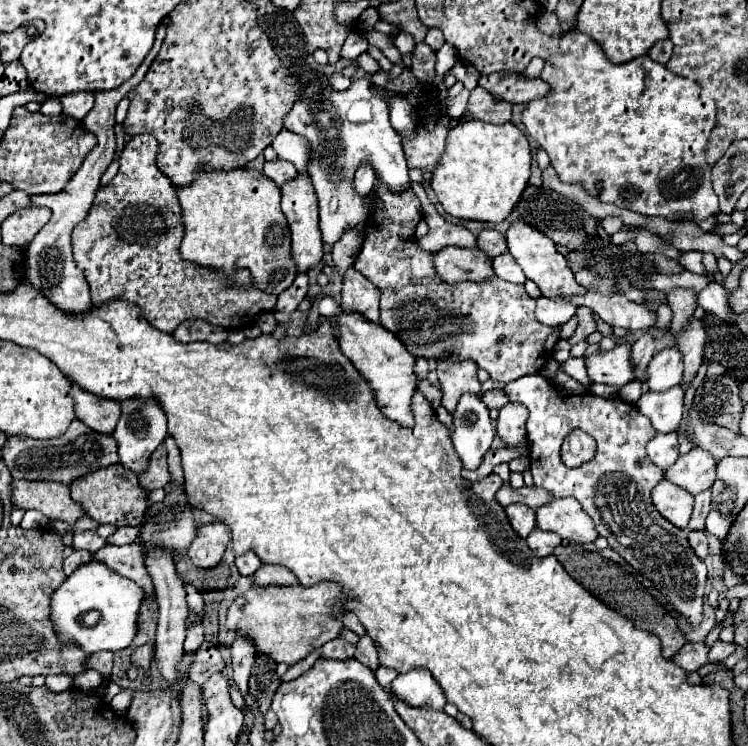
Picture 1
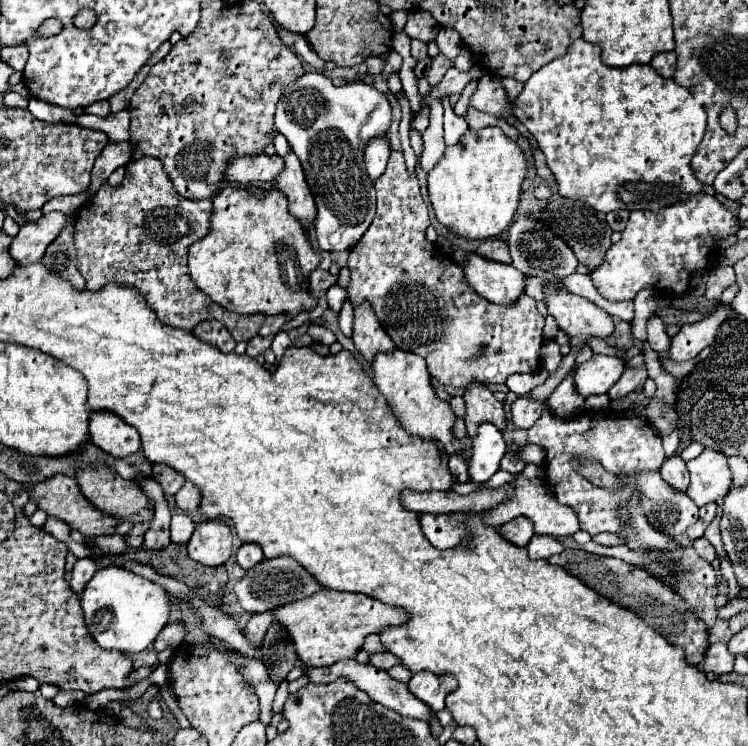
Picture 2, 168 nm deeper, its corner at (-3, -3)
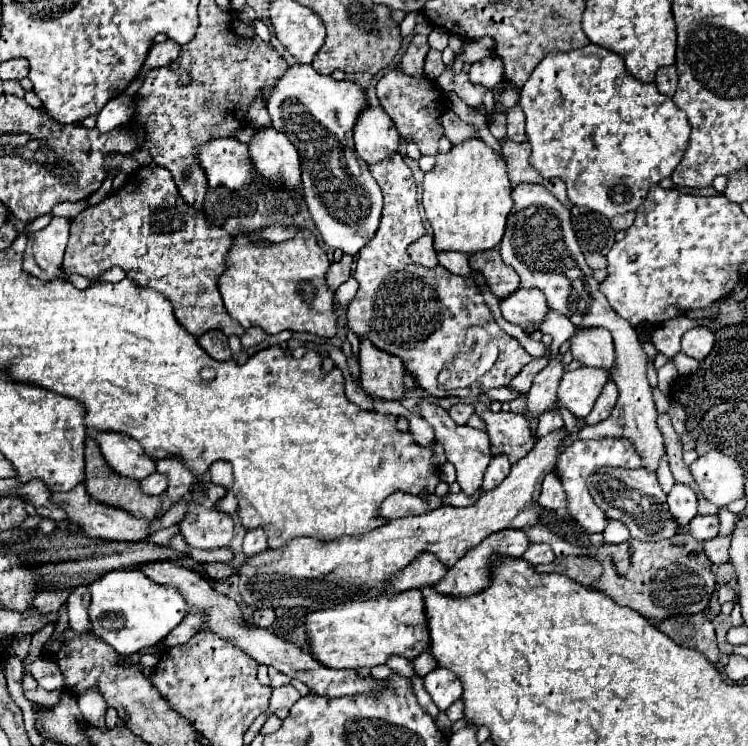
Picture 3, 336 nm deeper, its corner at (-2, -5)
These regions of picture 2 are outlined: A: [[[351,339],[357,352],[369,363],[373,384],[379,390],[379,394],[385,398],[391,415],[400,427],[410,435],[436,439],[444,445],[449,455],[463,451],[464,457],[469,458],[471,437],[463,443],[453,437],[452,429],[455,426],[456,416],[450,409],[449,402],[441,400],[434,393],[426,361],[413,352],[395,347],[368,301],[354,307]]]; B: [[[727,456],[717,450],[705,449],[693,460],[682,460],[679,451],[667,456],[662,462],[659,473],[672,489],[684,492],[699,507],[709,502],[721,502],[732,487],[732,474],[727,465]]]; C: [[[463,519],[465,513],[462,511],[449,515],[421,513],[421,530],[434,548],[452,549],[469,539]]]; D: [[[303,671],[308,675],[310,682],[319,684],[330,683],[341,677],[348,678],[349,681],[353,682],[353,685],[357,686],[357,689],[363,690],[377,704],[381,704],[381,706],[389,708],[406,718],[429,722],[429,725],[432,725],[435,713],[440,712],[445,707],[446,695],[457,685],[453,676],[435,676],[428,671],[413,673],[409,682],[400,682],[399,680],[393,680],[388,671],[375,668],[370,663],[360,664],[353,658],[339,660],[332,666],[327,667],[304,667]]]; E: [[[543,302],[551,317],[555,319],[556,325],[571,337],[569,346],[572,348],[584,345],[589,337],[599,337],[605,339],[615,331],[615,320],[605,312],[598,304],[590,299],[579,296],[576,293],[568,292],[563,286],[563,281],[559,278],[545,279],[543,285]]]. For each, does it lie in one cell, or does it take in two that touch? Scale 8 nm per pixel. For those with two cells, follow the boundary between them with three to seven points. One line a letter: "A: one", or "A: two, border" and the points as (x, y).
A: two, border (395, 348), (390, 352), (380, 351), (376, 353), (370, 363)
B: two, border (687, 463), (688, 482), (685, 491)
C: one
D: two, border (407, 683), (407, 689), (423, 701), (434, 713)
E: one

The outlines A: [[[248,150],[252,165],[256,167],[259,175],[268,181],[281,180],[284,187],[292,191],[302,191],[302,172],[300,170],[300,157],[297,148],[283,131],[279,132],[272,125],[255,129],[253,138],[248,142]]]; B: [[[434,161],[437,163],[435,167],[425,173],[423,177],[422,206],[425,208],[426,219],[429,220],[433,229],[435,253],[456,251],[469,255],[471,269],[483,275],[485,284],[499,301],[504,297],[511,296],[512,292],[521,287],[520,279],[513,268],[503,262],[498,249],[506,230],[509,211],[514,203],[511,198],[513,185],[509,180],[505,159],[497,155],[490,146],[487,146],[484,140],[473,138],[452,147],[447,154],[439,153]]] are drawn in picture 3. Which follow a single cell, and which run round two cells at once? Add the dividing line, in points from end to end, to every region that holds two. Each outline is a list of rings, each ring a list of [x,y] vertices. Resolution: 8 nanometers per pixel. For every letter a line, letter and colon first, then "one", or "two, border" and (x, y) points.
A: one
B: two, border (497, 248), (476, 251), (469, 255)

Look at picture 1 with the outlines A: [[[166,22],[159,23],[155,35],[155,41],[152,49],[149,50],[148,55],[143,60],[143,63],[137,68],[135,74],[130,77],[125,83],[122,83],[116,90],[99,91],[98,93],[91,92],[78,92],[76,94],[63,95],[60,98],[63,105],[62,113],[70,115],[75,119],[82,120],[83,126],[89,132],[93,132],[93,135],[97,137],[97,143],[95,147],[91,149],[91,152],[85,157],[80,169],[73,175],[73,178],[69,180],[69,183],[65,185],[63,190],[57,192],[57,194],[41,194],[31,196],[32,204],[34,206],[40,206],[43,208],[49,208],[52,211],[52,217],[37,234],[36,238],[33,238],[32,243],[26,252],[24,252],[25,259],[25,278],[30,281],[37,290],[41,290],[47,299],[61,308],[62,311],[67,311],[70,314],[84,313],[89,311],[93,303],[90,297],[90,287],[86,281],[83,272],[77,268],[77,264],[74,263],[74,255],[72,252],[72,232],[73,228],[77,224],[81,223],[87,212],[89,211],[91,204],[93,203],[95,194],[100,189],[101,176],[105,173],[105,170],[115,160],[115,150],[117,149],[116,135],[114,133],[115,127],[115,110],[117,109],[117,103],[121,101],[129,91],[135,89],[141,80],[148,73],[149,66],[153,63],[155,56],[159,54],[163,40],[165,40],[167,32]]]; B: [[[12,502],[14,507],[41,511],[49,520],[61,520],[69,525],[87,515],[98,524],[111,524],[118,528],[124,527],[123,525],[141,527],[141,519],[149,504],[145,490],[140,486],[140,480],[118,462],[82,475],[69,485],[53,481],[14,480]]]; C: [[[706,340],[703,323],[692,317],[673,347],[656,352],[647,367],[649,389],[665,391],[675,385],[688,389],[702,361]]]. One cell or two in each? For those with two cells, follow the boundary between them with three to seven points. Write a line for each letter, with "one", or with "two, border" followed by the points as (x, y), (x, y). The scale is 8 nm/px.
A: two, border (94, 94), (92, 109), (81, 119)
B: two, border (69, 485), (70, 496), (84, 508), (87, 514)
C: two, border (676, 344), (683, 361), (681, 384)

